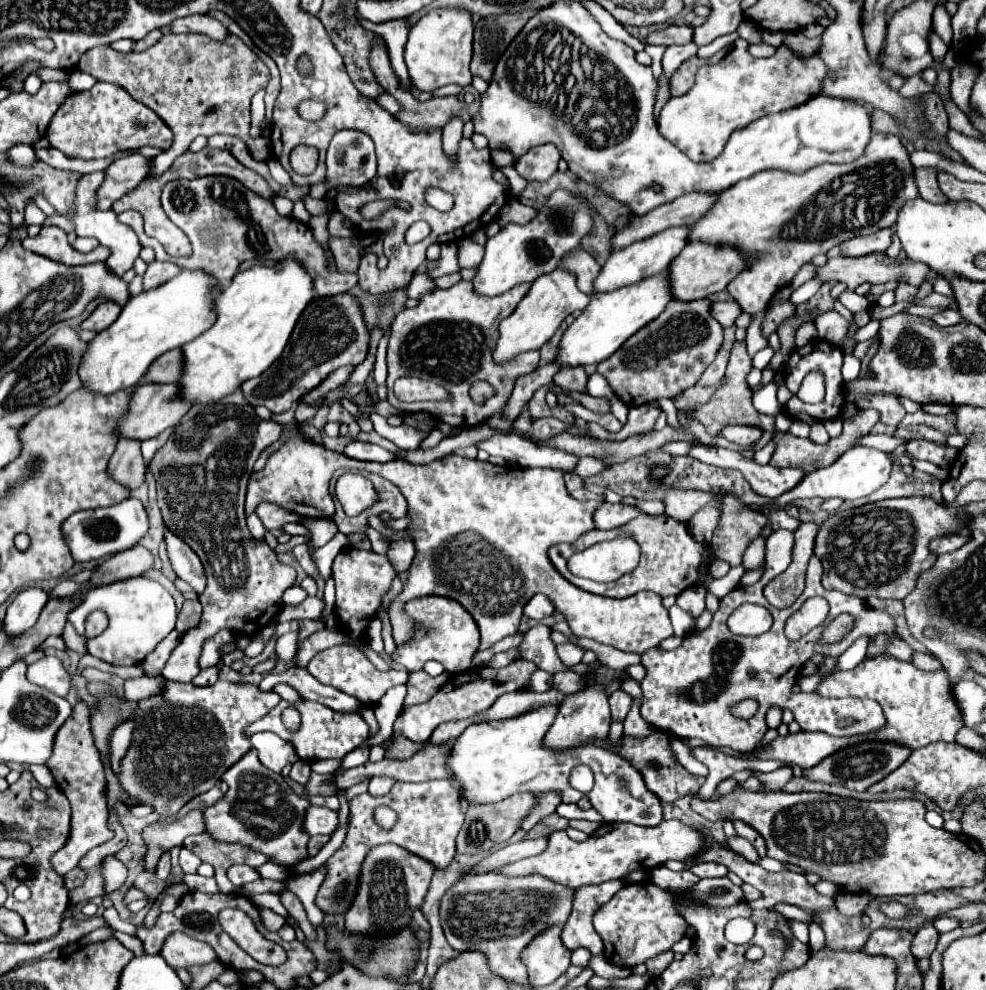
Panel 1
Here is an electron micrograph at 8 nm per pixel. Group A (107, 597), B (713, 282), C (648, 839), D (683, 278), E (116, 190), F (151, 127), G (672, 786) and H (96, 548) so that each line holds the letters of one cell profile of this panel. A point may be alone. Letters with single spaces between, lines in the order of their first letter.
A
B D
C
E
F
G
H

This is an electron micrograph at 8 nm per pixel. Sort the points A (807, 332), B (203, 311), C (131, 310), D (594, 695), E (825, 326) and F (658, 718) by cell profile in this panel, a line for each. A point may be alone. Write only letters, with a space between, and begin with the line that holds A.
A
B C
D
E
F

